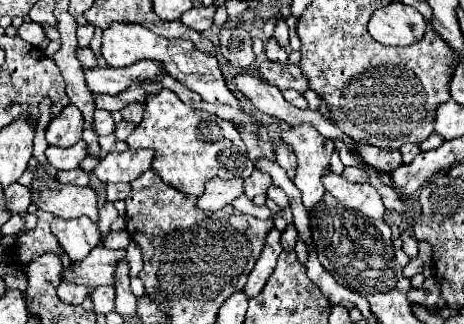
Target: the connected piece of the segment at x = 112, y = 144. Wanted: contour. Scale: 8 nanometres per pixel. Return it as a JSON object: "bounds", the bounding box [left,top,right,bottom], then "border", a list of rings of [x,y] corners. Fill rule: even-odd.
{"bounds":[100,135,128,153],"border":[[[108,135],[108,137],[100,137],[100,147],[102,147],[102,153],[110,153],[110,151],[126,151],[128,149],[128,143],[126,141],[118,141],[116,135]]]}

